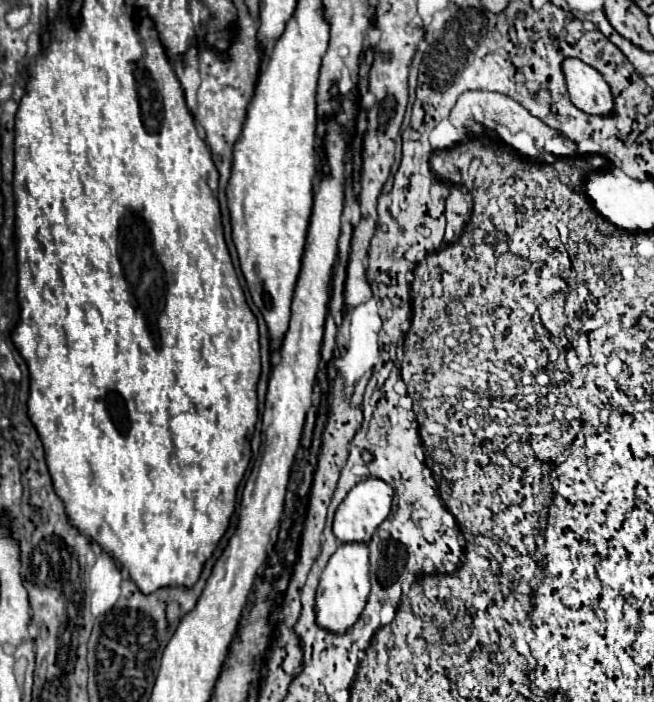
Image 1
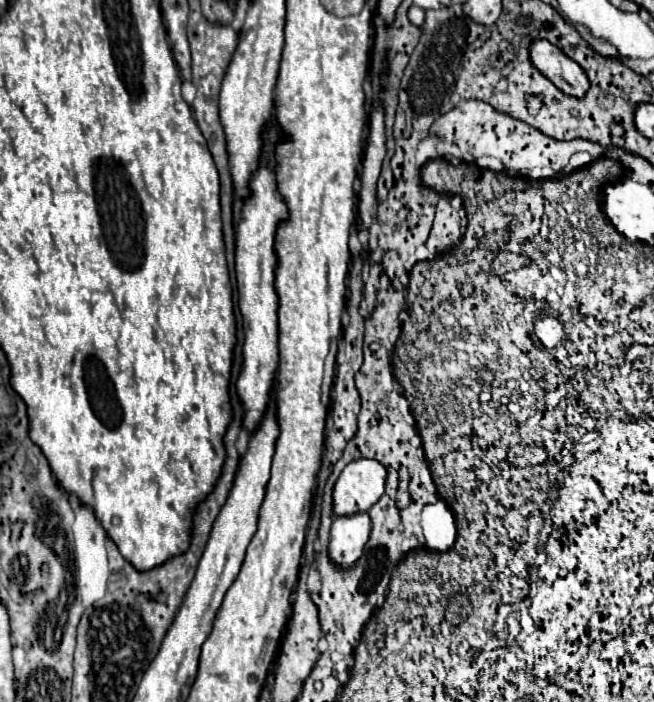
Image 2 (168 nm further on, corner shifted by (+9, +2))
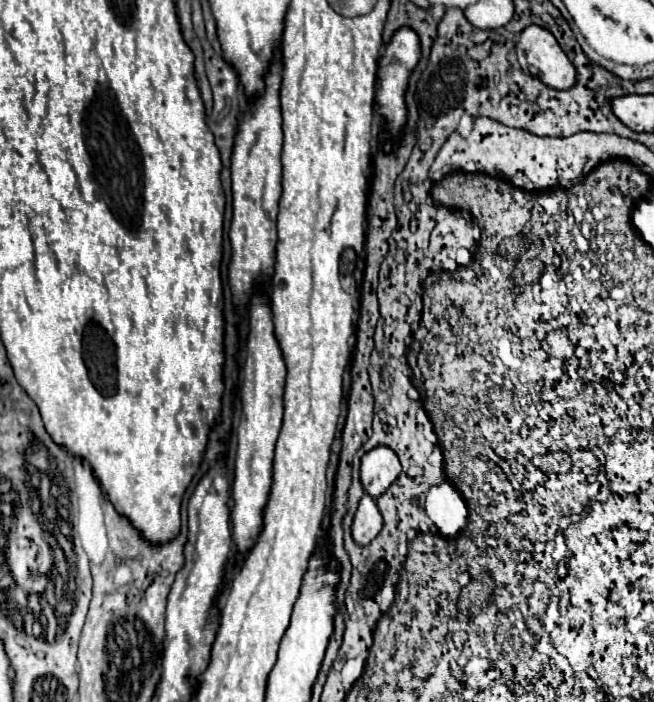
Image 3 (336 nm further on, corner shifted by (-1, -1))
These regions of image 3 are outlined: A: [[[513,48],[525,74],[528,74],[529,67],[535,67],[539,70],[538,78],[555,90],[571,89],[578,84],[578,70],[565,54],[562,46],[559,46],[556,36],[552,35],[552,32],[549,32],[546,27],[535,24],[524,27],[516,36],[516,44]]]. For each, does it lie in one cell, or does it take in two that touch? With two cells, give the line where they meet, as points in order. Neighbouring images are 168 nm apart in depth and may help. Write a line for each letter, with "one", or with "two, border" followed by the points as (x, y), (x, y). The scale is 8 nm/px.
A: one

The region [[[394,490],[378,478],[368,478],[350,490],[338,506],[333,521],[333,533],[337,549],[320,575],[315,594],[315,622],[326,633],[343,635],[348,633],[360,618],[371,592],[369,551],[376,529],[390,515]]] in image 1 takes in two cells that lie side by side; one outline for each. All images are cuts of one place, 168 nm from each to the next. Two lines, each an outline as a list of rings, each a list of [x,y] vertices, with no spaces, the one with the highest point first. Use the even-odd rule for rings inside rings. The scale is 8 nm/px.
[[[368,478],[359,482],[350,490],[343,502],[338,506],[333,521],[333,533],[339,545],[371,545],[376,529],[390,515],[392,509],[394,490],[378,478]]]
[[[337,545],[326,568],[320,575],[315,594],[315,622],[326,633],[343,635],[348,633],[360,618],[371,592],[369,571],[369,545]]]

